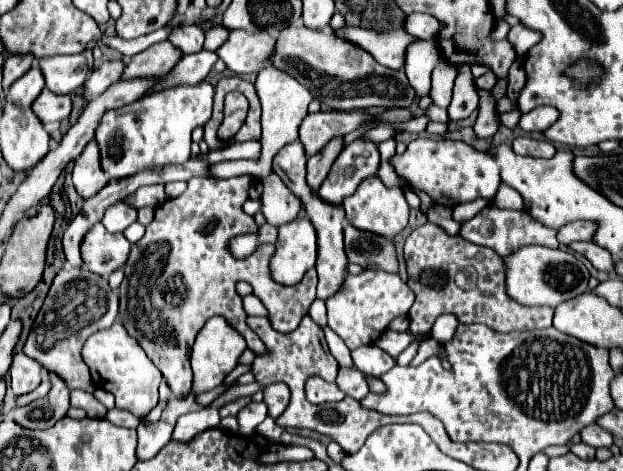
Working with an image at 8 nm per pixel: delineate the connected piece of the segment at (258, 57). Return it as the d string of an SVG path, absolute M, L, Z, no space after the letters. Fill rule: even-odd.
M232 31L228 41L216 49L216 55L234 73L256 73L268 65L274 49L274 37L268 33Z

